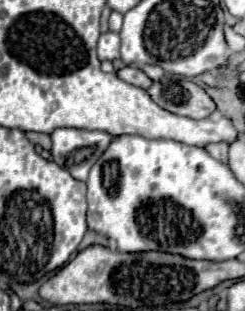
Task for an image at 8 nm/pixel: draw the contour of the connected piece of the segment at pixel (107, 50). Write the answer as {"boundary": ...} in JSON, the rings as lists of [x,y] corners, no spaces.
{"boundary":[[[107,31],[107,33],[101,33],[99,37],[99,45],[97,45],[97,55],[101,61],[109,59],[109,61],[115,61],[119,59],[119,33],[113,33],[113,31]]]}

